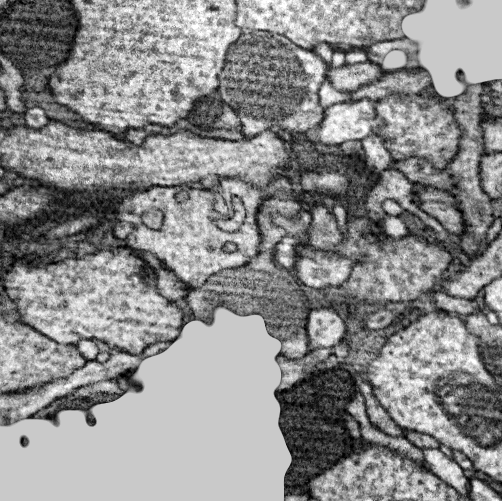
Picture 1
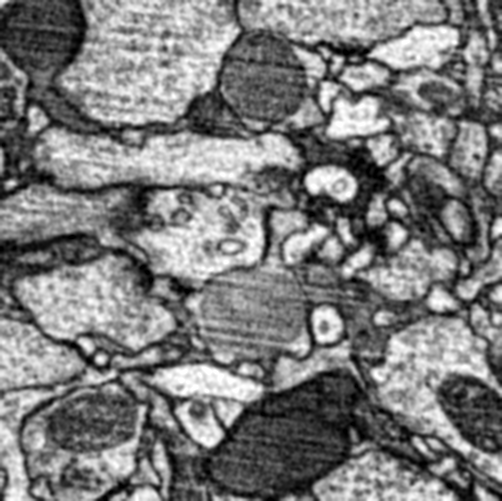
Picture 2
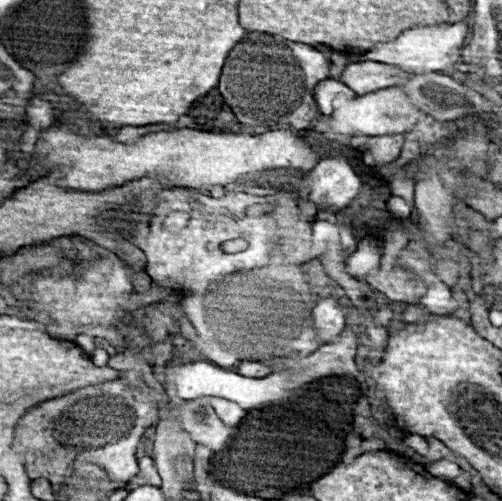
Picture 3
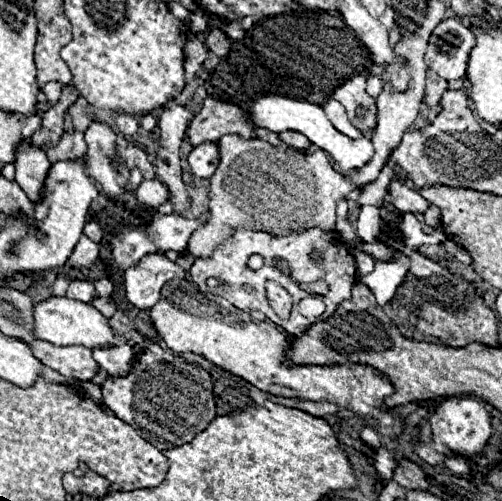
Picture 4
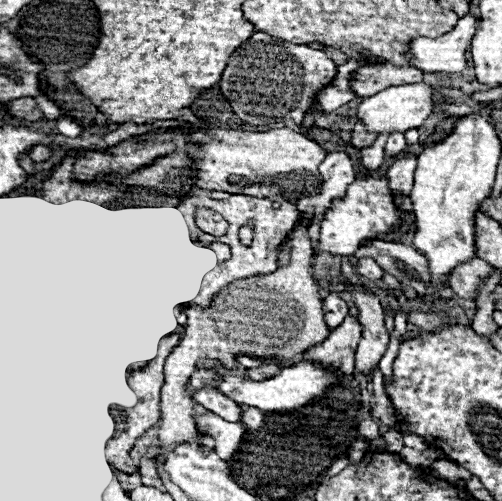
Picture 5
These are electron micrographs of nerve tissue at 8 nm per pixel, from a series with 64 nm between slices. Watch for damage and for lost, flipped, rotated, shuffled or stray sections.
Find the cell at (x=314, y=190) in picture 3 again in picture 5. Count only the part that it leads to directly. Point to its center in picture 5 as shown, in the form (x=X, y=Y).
(x=337, y=174)

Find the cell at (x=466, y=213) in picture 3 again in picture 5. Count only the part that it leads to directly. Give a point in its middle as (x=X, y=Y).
(x=493, y=246)

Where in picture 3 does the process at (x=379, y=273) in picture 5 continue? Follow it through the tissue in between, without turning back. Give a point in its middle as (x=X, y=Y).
(x=369, y=251)

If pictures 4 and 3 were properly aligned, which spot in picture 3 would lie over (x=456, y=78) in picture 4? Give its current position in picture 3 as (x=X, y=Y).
(x=133, y=491)

